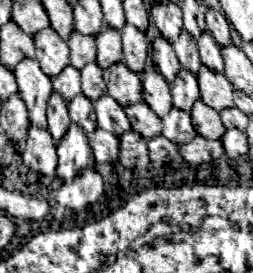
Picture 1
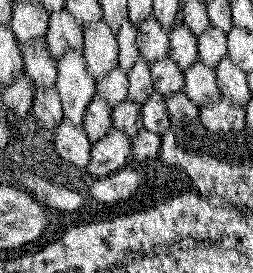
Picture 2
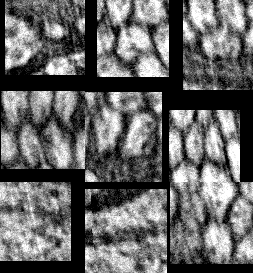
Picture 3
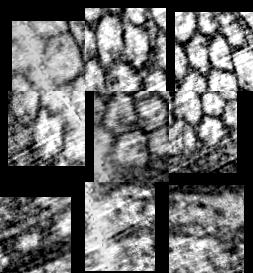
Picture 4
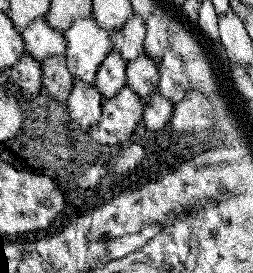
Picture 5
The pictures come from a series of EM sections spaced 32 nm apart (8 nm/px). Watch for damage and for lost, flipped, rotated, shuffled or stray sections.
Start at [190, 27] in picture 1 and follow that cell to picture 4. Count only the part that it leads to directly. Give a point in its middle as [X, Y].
[207, 22]

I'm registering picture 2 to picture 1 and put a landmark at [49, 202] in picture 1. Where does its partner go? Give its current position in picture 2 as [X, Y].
[81, 195]

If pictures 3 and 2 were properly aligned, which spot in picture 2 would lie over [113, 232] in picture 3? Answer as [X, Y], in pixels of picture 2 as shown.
[148, 244]

